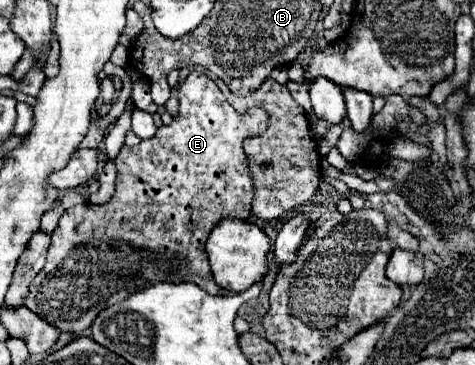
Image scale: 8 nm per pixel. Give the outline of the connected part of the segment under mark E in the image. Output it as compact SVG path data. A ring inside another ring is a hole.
M192 71L188 75L188 79L184 81L184 85L178 87L178 93L180 93L180 111L178 115L172 119L170 125L162 125L158 127L158 131L154 133L154 137L150 139L142 139L138 145L134 147L128 147L128 145L122 145L122 149L118 151L116 155L116 169L118 169L118 179L116 179L116 193L114 197L108 201L108 205L88 205L88 203L80 203L76 207L70 207L62 213L60 217L60 223L58 227L54 229L54 233L51 234L50 249L48 249L48 259L46 259L46 265L42 267L42 271L32 279L30 283L30 289L28 289L28 295L24 299L24 305L36 313L40 319L48 321L50 325L54 325L56 329L60 331L68 331L68 333L84 333L90 325L92 325L92 319L96 319L96 315L104 309L104 307L110 307L114 303L120 303L122 299L126 299L128 295L156 283L156 281L176 281L176 283L182 283L182 281L192 281L192 283L198 283L204 291L208 291L210 295L226 295L228 291L222 289L220 285L216 285L214 277L212 277L212 271L210 271L210 265L208 265L208 255L206 255L206 239L214 227L214 223L218 223L220 219L224 217L242 217L242 219L248 219L250 217L250 203L252 203L252 197L254 197L254 187L252 187L252 179L250 179L250 173L248 173L248 163L246 163L246 155L242 151L242 141L250 135L260 135L266 125L268 125L268 113L264 109L250 109L248 113L240 115L232 109L232 105L224 99L222 91L218 89L218 85L208 77L204 75L202 71Z

